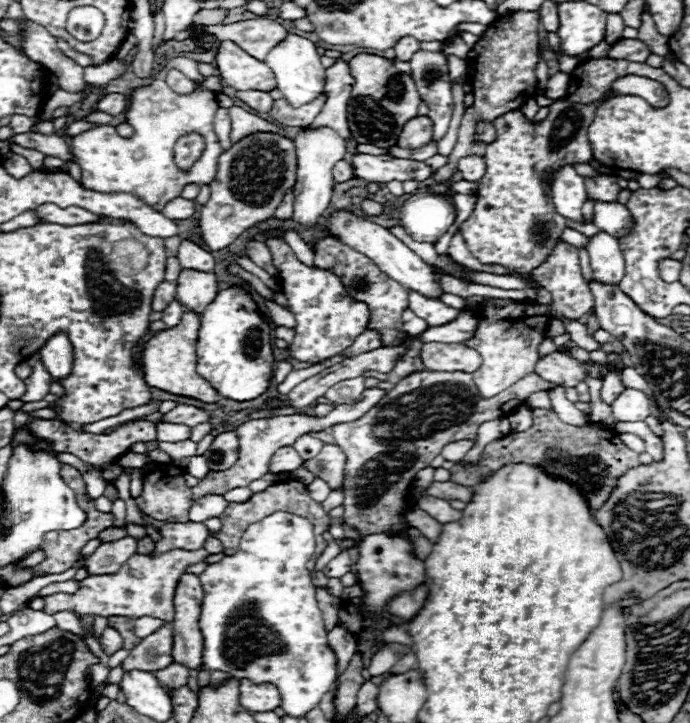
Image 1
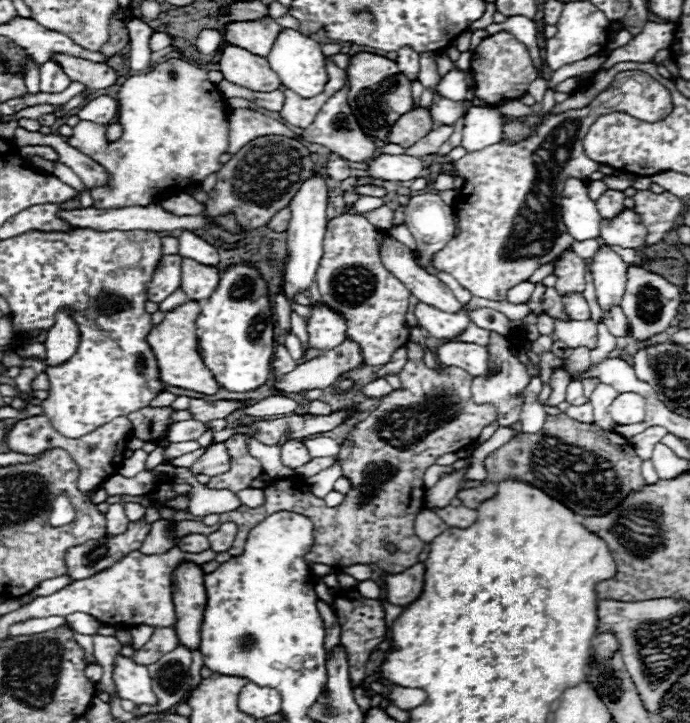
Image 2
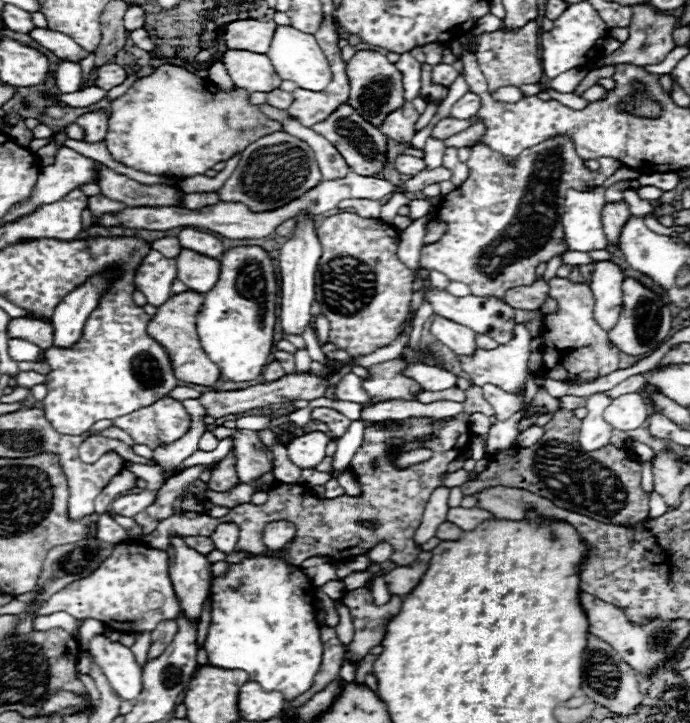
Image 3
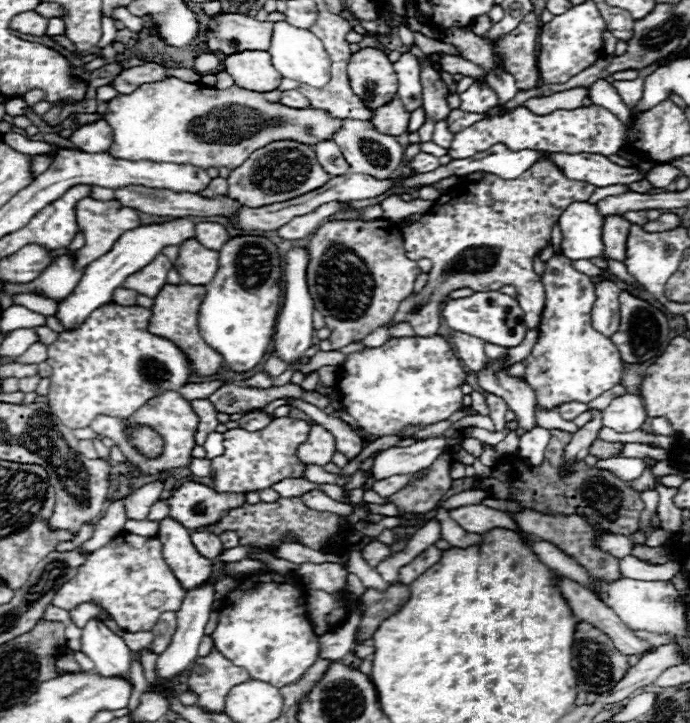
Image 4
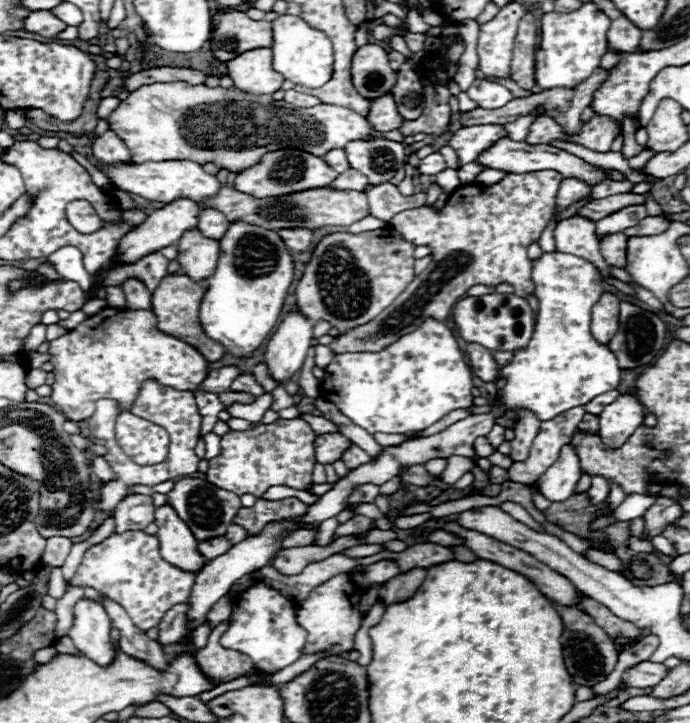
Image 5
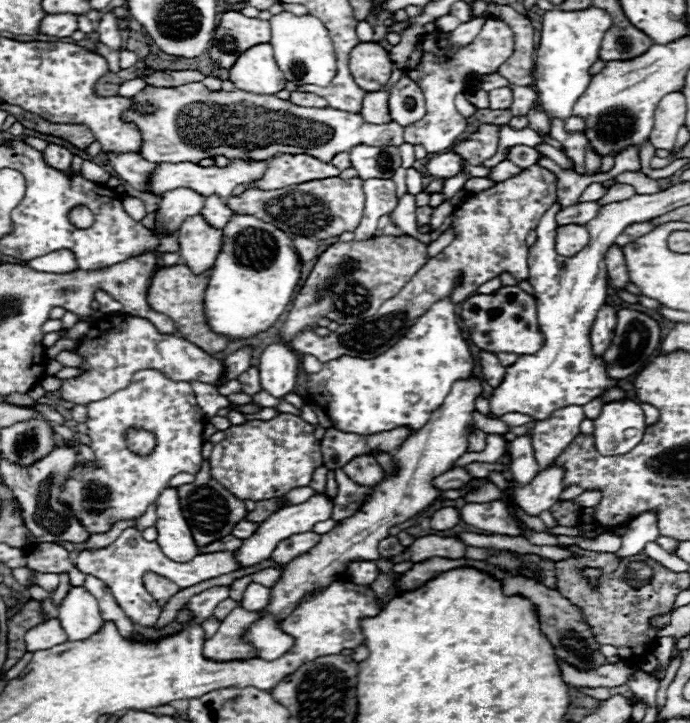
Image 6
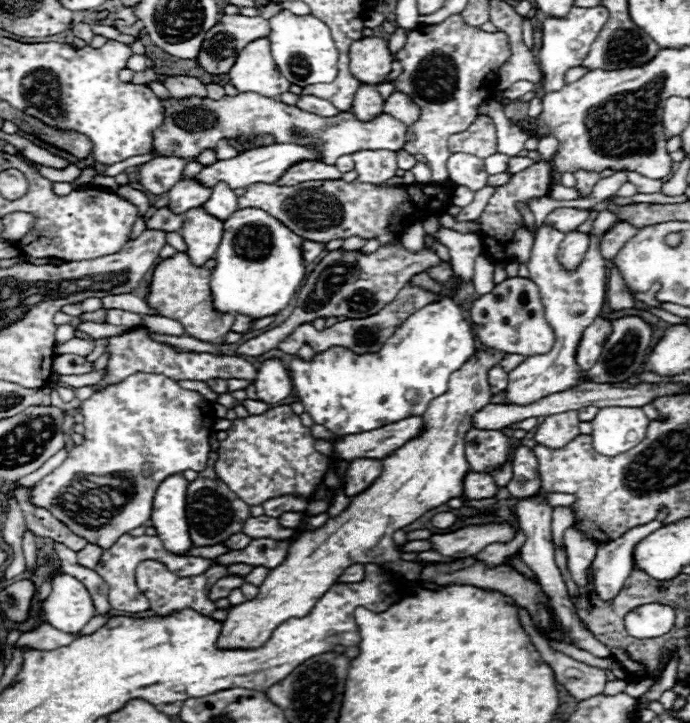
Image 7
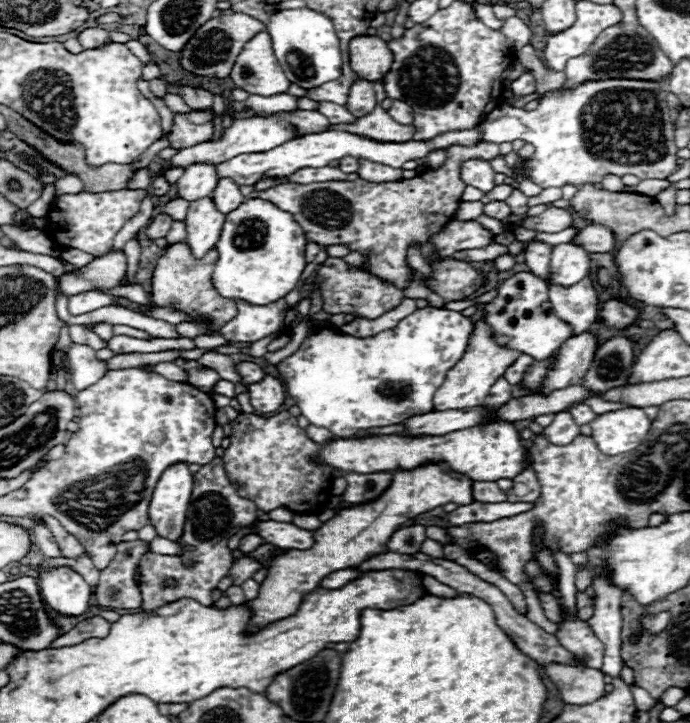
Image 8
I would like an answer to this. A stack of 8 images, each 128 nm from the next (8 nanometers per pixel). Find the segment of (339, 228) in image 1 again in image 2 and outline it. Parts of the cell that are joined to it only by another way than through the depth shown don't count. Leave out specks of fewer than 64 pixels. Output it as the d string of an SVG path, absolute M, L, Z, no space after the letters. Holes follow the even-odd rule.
M390 234L382 244L382 262L396 278L400 278L400 282L404 282L410 294L414 294L420 302L452 314L464 306L454 298L452 290L444 282L418 266L412 252Z

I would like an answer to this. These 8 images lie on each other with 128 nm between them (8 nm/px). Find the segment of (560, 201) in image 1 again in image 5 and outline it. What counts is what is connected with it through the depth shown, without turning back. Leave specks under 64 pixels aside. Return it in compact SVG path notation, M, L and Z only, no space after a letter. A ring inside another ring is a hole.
M568 218L558 222L554 230L554 242L556 252L576 254L588 262L594 262L600 266L600 272L608 278L612 278L612 272L604 258L600 256L600 242L594 234L594 222L588 218Z

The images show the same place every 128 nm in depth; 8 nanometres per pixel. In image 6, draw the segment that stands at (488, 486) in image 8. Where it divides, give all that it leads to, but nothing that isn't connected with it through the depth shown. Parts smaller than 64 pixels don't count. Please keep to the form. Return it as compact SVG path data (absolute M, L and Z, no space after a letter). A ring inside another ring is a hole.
M464 466L452 468L448 474L442 474L434 480L434 486L440 490L454 490L454 488L468 488L474 482L474 478L466 472Z

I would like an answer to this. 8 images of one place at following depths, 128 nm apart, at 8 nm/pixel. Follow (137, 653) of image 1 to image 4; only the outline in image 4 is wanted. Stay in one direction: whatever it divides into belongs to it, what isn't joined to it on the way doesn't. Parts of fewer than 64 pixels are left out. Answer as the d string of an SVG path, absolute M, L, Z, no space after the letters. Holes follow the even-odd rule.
M164 612L156 626L152 628L152 634L154 634L154 640L152 640L152 650L162 654L170 642L172 642L172 636L176 632L176 612Z

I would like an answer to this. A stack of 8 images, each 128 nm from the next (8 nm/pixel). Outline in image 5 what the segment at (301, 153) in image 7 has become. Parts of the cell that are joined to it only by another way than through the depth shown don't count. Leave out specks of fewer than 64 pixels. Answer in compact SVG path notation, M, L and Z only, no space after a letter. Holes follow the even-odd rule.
M166 160L166 162L144 162L144 164L120 164L120 166L106 166L100 164L100 170L112 180L112 184L118 190L124 192L134 192L142 198L148 200L158 200L158 202L172 202L174 198L192 198L196 202L202 202L206 198L214 198L222 184L214 174L204 172L204 168L196 162L190 160Z

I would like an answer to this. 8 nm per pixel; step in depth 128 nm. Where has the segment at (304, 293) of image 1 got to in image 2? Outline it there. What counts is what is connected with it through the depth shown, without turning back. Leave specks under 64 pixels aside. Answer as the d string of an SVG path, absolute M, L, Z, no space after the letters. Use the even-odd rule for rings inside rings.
M312 306L312 316L306 324L306 330L310 338L310 348L320 352L328 348L336 348L346 340L344 336L346 324L342 316L328 310L326 306Z

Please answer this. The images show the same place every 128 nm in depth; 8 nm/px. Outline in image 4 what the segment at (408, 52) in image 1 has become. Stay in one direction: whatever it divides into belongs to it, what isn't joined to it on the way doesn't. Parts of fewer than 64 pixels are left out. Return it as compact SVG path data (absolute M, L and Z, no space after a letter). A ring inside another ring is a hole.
M402 54L398 62L394 62L394 70L400 78L400 90L398 98L402 100L404 108L408 112L414 112L416 108L422 108L422 84L420 84L420 64L416 56Z

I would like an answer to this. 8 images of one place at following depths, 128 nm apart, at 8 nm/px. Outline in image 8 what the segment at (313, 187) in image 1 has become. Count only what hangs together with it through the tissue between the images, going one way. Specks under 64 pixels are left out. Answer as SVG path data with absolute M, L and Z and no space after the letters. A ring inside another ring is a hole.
M264 376L262 382L248 386L250 404L256 414L274 414L282 406L286 398L284 384L274 376Z

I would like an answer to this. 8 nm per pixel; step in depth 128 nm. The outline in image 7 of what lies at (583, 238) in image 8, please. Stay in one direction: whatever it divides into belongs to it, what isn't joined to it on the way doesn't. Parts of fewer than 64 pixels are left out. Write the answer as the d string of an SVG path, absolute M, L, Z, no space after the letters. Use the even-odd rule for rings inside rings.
M618 222L618 226L612 226L612 230L608 230L608 234L602 236L602 242L600 242L600 254L606 258L606 260L612 260L618 250L632 238L636 236L638 228L634 228L632 224L626 224L626 222Z

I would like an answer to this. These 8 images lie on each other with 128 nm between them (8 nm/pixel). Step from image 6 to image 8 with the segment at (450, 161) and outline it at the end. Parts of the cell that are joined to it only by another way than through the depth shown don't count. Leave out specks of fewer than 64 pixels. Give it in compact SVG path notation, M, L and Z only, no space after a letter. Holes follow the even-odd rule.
M470 160L462 164L462 180L466 186L474 186L482 192L490 192L496 184L494 184L494 170L490 166L490 162L486 160Z

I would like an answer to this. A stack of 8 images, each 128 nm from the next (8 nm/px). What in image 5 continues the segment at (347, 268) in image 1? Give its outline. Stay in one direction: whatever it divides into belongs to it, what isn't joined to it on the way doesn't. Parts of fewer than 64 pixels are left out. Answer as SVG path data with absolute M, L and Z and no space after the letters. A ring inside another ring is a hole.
M394 228L362 234L334 232L314 248L312 260L296 286L296 308L310 320L326 320L340 332L376 318L414 278L414 244L398 238Z

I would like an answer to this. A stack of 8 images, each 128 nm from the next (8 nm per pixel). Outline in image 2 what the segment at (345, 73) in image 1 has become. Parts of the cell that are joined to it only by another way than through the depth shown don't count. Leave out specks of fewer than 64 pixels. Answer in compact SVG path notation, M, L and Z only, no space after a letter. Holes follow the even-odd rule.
M348 82L346 86L336 92L320 110L320 114L316 116L316 120L312 122L312 126L308 126L302 134L302 138L306 138L308 142L318 142L322 146L326 146L328 150L340 154L344 160L350 160L350 162L368 162L374 158L376 154L376 142L372 138L368 138L364 134L364 130L360 130L360 124L356 122L350 106L348 106L348 100L346 100L346 94L348 94ZM236 108L230 112L230 142L228 142L230 154L236 154L236 150L240 150L250 140L268 136L268 134L296 138L296 134L292 134L286 124L282 124L280 120L270 118L266 114L260 114L256 110Z

